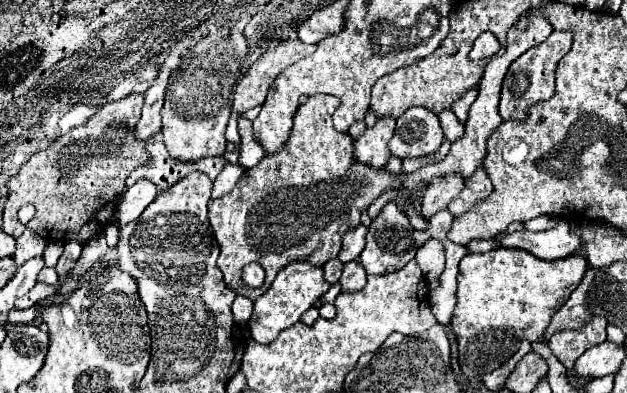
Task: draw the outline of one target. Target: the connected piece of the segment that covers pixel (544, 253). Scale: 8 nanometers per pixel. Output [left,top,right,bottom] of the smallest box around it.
[497,221,581,259]

